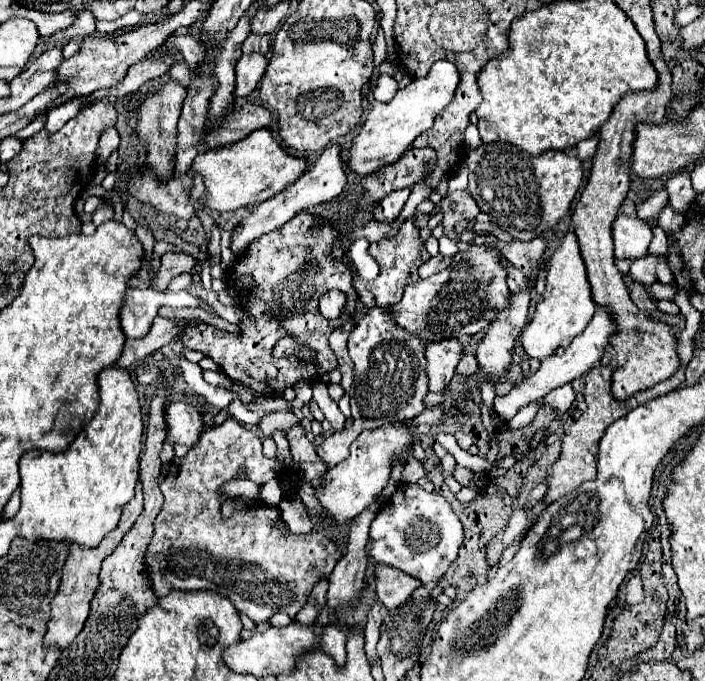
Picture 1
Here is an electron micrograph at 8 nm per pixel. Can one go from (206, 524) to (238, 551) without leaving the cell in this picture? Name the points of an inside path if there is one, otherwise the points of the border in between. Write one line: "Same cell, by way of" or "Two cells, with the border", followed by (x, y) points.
Same cell, by way of (232, 553)

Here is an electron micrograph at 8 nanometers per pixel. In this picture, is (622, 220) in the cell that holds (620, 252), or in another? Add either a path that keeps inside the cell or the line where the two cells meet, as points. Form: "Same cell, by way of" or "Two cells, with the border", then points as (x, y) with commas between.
Same cell, by way of (621, 236)

